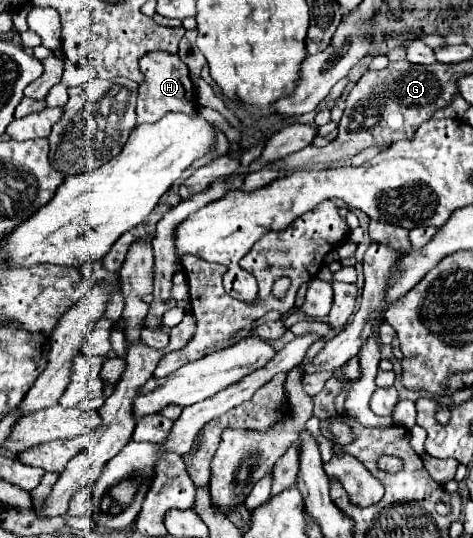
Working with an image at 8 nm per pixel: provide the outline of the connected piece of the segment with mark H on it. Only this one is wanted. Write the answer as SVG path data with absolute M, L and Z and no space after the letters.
M145 53L139 59L139 67L145 75L145 81L139 85L137 123L155 123L169 111L191 113L197 107L196 90L191 75L178 54Z

